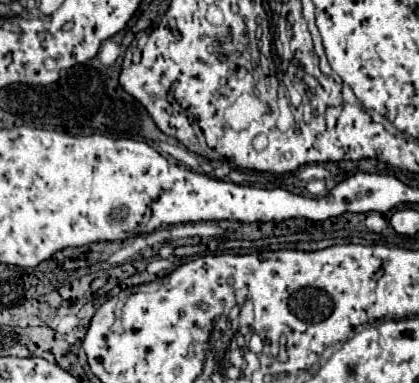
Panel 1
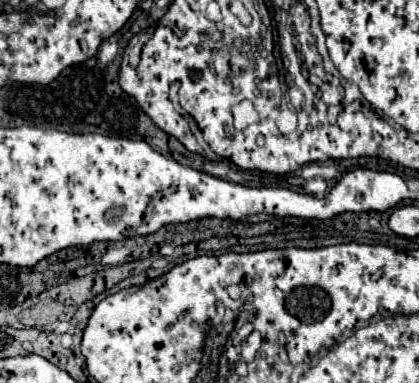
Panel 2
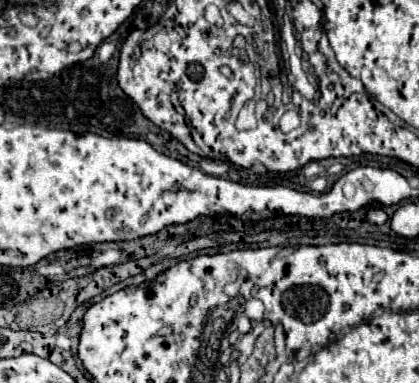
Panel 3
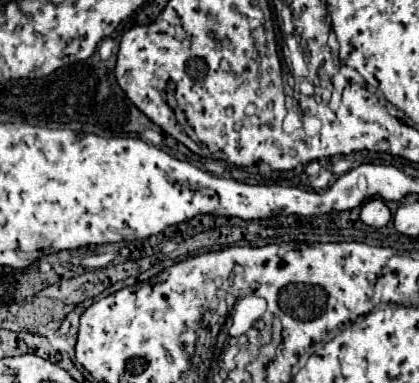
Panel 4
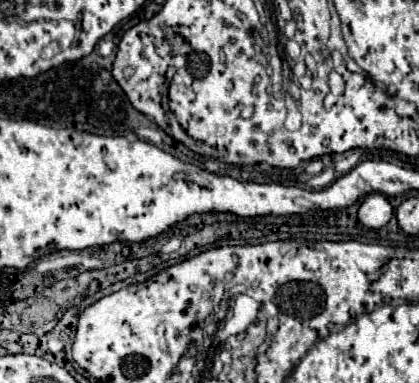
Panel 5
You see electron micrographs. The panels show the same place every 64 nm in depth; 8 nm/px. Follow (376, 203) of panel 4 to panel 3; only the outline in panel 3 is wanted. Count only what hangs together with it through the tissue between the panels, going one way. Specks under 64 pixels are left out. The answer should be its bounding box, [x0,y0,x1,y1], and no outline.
[366,206,388,226]

